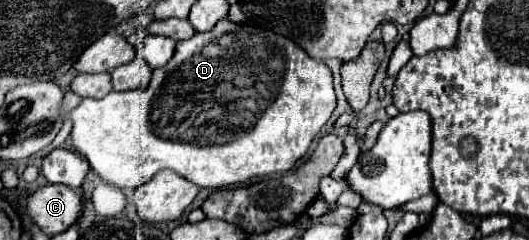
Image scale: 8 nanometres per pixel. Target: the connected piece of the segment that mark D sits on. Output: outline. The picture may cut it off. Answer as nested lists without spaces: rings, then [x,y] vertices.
[[[222,18],[212,30],[208,32],[196,32],[192,38],[178,42],[176,52],[172,56],[172,62],[168,66],[154,70],[150,86],[146,90],[128,90],[128,92],[116,92],[112,90],[100,100],[94,98],[84,98],[76,110],[72,110],[70,118],[74,122],[74,128],[70,132],[74,150],[84,156],[90,164],[90,168],[102,176],[108,184],[118,186],[118,188],[138,188],[144,182],[148,182],[158,170],[170,168],[176,174],[184,176],[186,180],[194,182],[200,188],[228,188],[234,184],[244,184],[254,176],[264,176],[264,174],[280,174],[288,172],[310,148],[310,142],[314,136],[320,132],[320,128],[330,120],[332,112],[336,108],[336,94],[332,86],[332,72],[324,64],[324,60],[314,60],[310,58],[296,42],[290,38],[282,38],[280,34],[274,34],[270,30],[260,30],[260,28],[248,28],[248,24],[236,24],[228,18]]]

